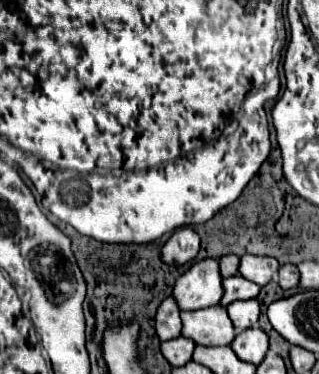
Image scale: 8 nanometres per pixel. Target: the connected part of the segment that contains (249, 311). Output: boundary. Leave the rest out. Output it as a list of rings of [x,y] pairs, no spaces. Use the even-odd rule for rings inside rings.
[[[257,299],[235,301],[235,305],[227,305],[227,313],[229,313],[229,319],[233,321],[233,327],[237,331],[245,331],[245,329],[257,325],[259,301]]]

